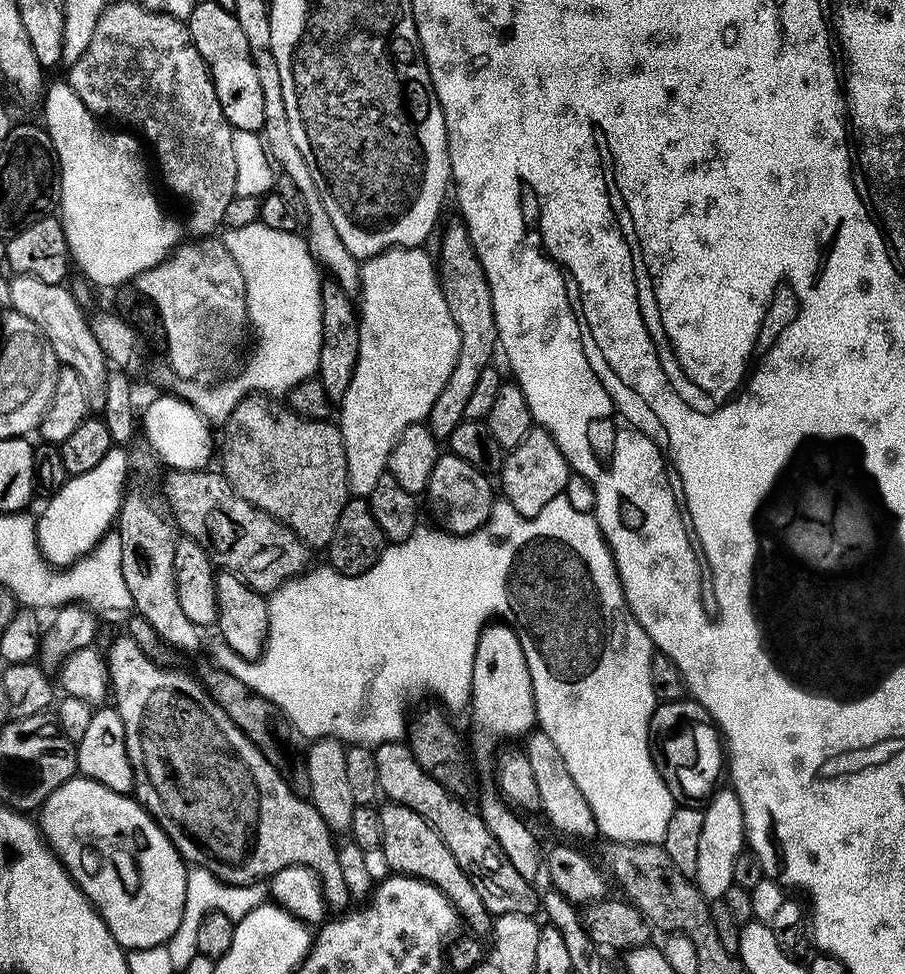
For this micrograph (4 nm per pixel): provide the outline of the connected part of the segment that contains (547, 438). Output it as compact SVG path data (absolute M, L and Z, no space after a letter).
M533 426L526 438L522 438L522 442L518 442L518 446L514 446L505 455L498 481L500 480L500 488L504 491L501 492L503 499L508 500L520 516L534 518L534 514L539 514L549 502L554 502L554 498L565 495L564 487L568 484L568 476L570 477L568 460L562 450L558 450L558 442L554 442L546 429Z

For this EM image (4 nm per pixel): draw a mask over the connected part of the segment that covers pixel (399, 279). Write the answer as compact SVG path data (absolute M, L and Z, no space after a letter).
M423 247L415 248L388 248L369 260L363 261L360 267L360 300L358 296L358 319L360 321L360 341L358 342L358 362L354 370L347 377L348 385L344 388L344 401L338 404L338 427L342 434L342 442L346 450L346 474L348 475L348 490L353 497L368 498L378 483L378 478L388 471L388 459L390 450L398 442L402 430L419 425L427 421L430 414L430 406L434 406L434 398L442 394L442 386L446 386L446 378L450 378L450 370L454 370L454 362L458 362L458 326L454 326L454 318L450 318L450 306L446 306L446 298L440 289L440 278L437 265L424 253Z

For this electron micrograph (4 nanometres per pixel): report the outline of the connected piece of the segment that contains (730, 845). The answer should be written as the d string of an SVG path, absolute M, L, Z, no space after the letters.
M730 788L719 789L703 809L701 840L698 841L698 861L694 882L701 893L716 902L723 899L733 886L734 858L744 850L744 815L740 799Z

